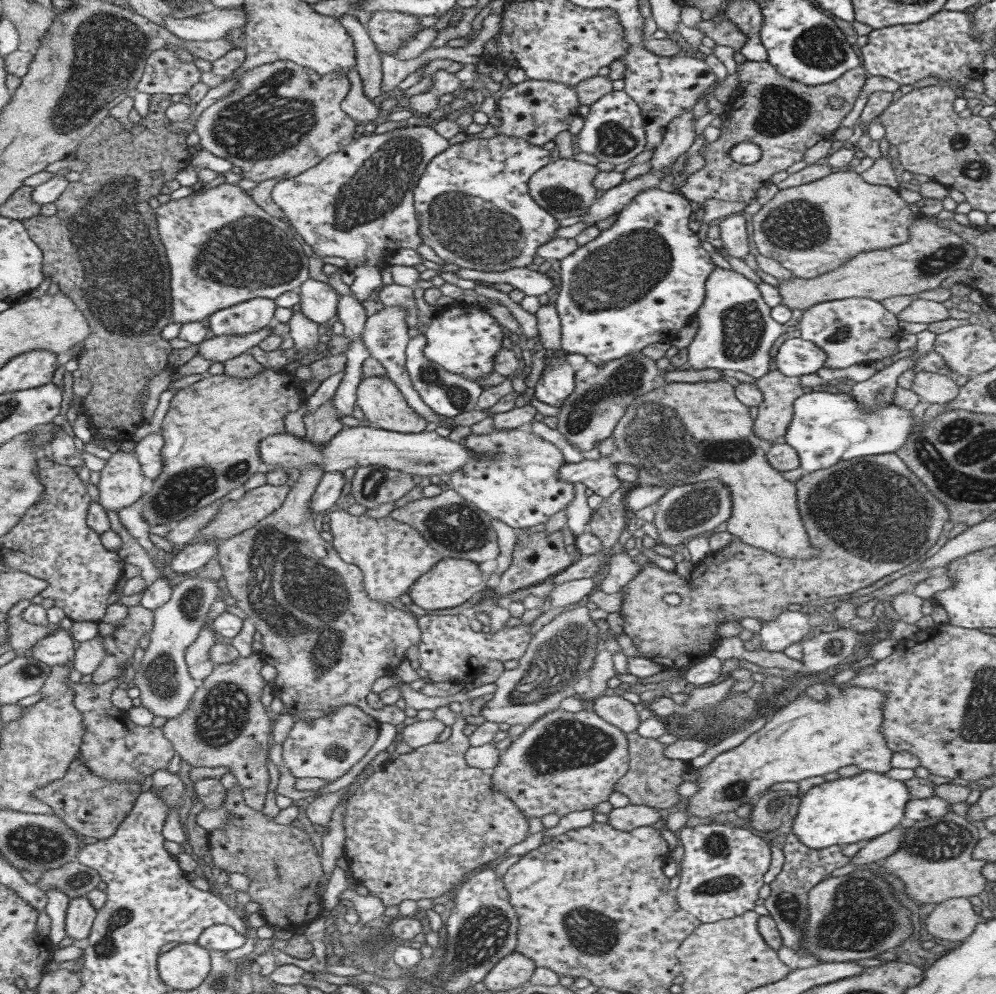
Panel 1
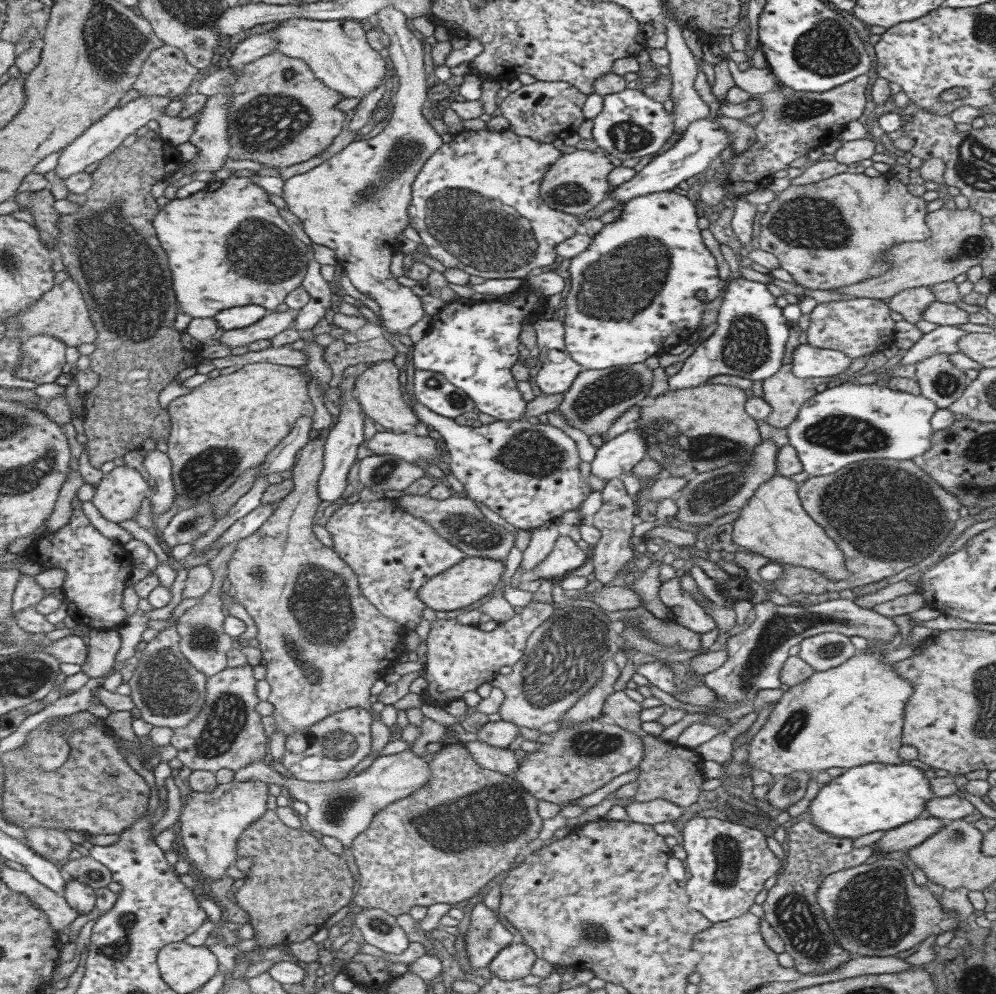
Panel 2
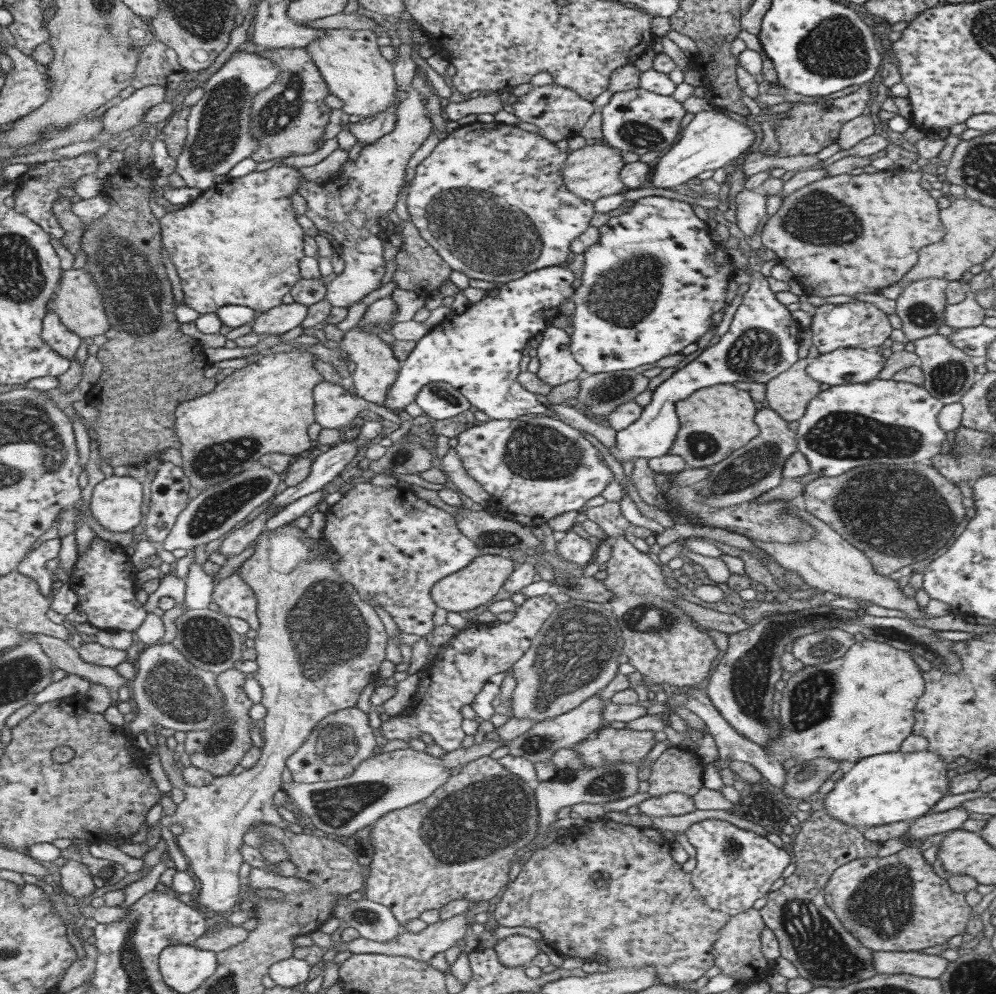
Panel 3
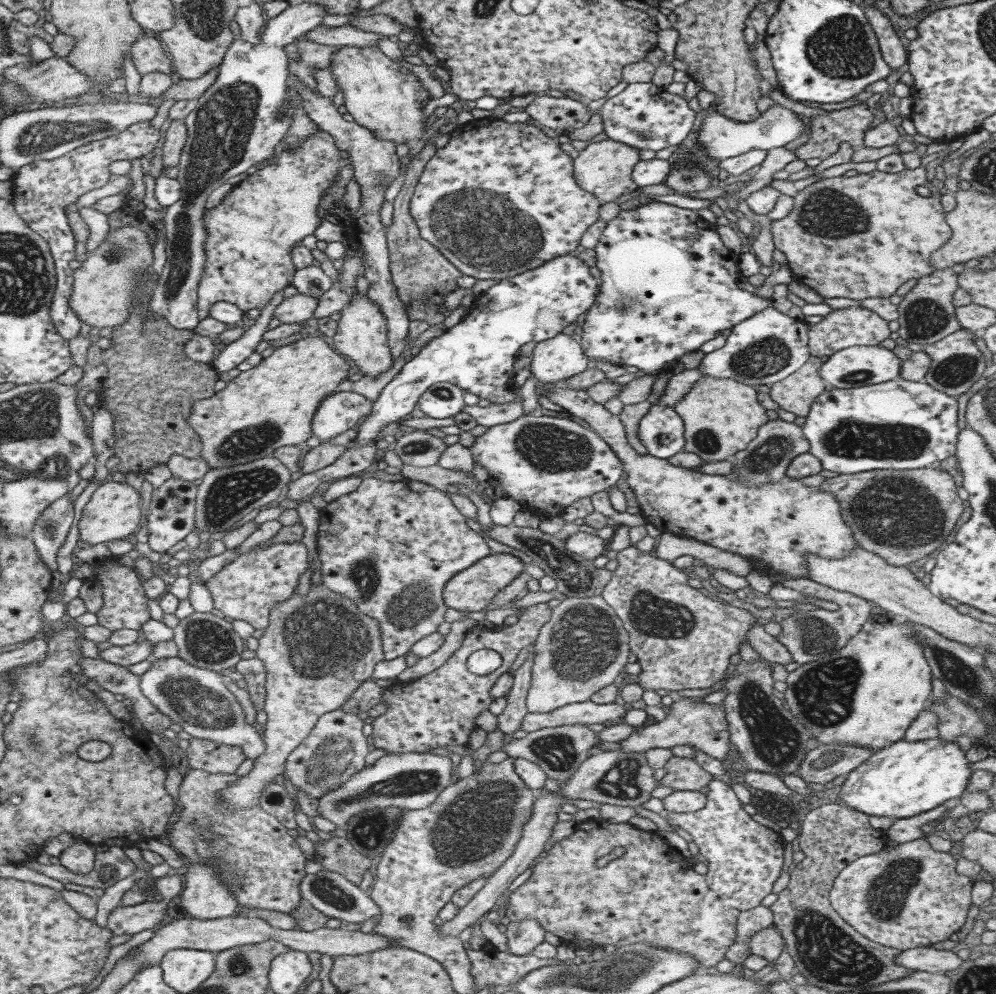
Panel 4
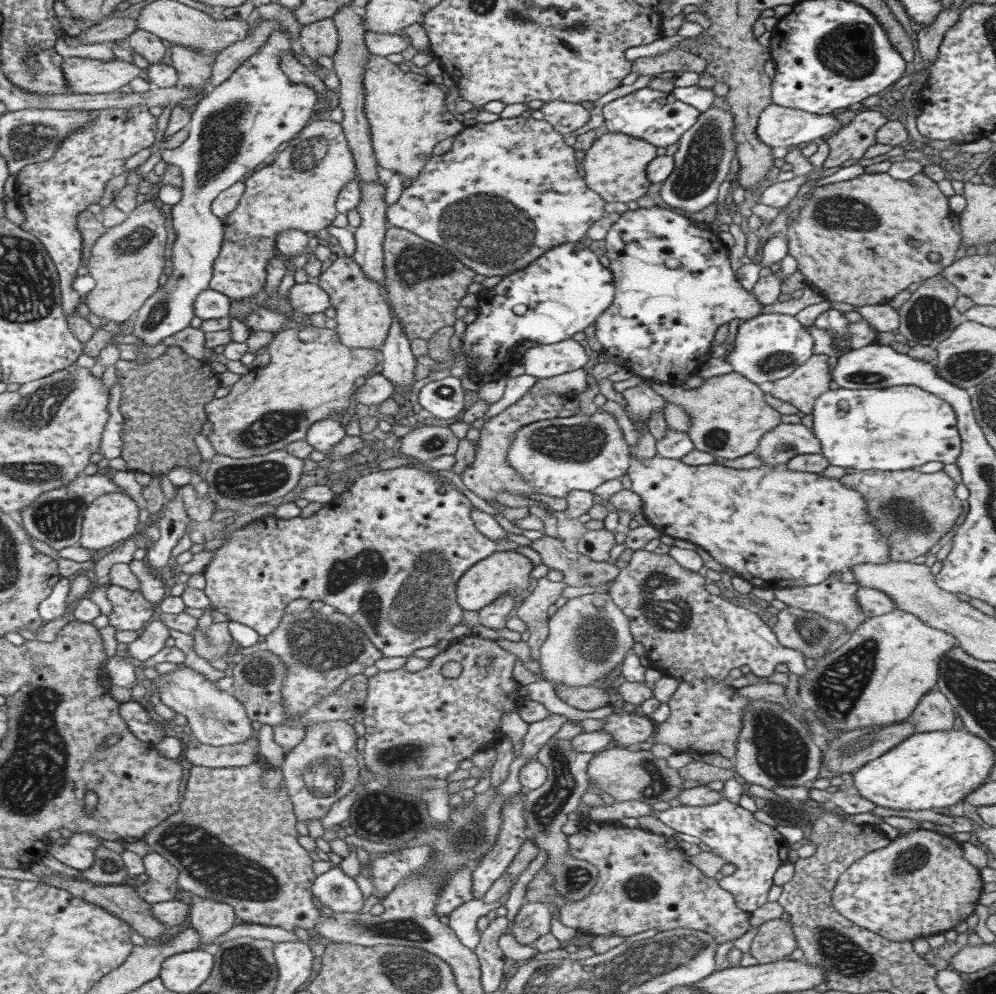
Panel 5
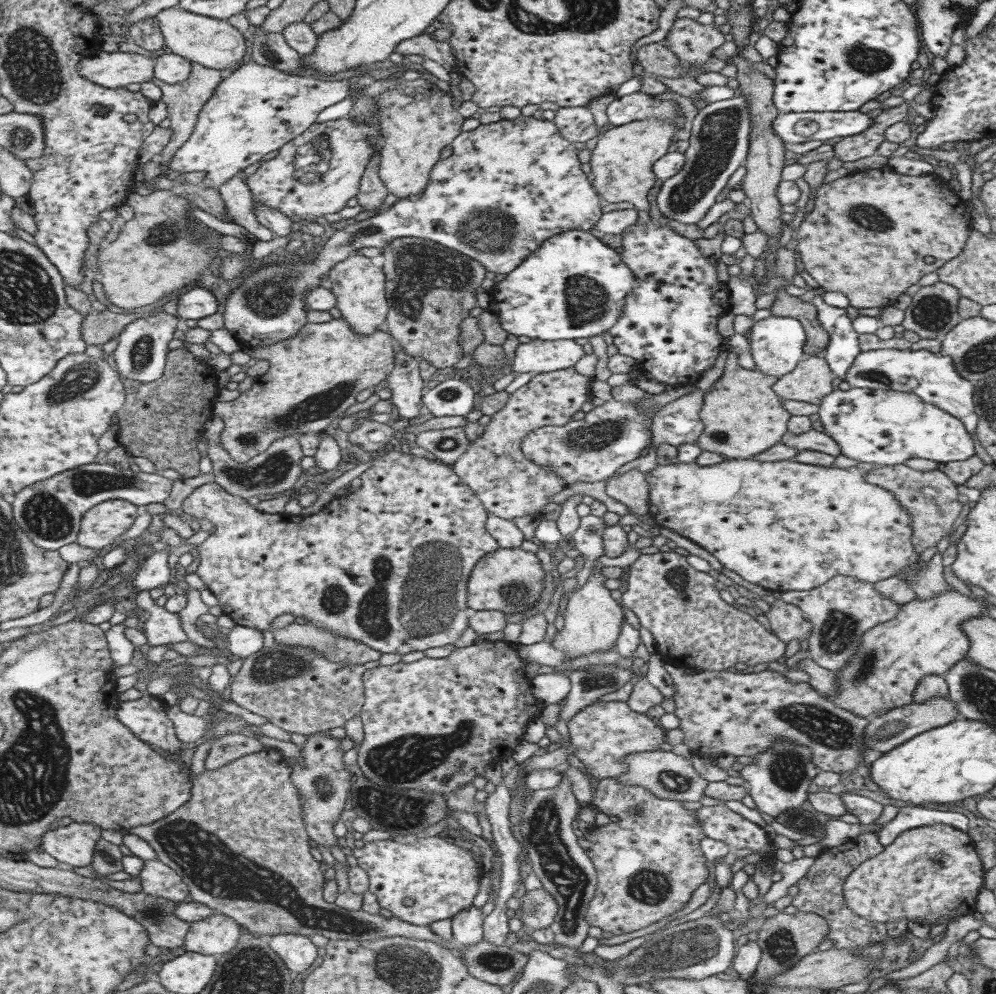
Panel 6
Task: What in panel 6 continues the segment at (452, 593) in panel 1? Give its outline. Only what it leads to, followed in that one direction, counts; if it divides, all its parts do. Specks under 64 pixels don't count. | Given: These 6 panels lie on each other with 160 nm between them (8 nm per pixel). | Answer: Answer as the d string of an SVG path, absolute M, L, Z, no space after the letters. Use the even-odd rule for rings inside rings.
M498 548L485 554L471 569L466 582L466 606L469 611L498 610L503 614L523 612L538 598L544 574L534 553L519 548Z

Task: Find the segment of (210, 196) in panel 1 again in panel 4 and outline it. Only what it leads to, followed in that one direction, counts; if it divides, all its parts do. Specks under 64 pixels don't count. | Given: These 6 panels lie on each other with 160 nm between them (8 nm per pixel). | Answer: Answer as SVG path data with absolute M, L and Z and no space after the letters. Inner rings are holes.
M318 130L313 136L305 139L297 148L295 148L295 151L280 149L276 154L276 157L273 158L271 164L259 166L254 173L247 175L244 180L234 185L227 193L227 196L221 199L221 204L219 204L219 206L213 209L209 208L209 210L205 209L204 229L206 230L206 237L204 238L204 272L201 274L199 282L197 283L197 302L195 303L195 306L197 307L197 320L199 322L203 318L208 317L209 307L214 302L219 301L235 305L243 312L251 310L251 308L258 308L261 310L267 306L267 302L273 298L275 292L282 291L283 288L291 282L291 278L293 278L293 273L296 271L296 268L292 263L290 250L294 248L304 236L313 234L315 228L317 228L319 221L317 220L316 209L319 207L319 200L323 192L331 186L332 180L337 177L341 167L345 165L345 161L339 157L339 153L340 151L334 145L333 137L323 130Z

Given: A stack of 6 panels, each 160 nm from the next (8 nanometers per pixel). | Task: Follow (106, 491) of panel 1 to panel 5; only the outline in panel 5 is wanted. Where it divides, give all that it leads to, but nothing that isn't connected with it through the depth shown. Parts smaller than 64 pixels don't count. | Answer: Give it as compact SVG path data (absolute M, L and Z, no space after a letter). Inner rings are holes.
M111 492L96 498L87 508L82 524L81 547L107 551L113 544L135 535L139 506L127 494Z

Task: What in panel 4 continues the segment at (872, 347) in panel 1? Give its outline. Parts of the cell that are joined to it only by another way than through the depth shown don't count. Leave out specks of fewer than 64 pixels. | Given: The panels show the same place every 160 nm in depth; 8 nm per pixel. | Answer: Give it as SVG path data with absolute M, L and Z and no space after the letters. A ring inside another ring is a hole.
M857 307L833 309L813 326L808 327L808 353L810 356L829 356L850 346L875 346L889 336L888 322L872 310Z

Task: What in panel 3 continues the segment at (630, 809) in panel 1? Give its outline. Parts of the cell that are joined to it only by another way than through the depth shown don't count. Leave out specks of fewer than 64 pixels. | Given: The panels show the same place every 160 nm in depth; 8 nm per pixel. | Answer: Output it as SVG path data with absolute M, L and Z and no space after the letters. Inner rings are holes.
M679 792L650 797L639 802L636 806L639 813L650 818L679 816L679 814L687 814L687 812L693 812L696 809L692 797Z

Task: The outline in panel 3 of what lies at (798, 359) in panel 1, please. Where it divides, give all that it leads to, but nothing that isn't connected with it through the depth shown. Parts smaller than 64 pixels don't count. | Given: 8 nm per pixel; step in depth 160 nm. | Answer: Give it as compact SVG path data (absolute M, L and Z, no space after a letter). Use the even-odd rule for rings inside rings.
M859 348L835 349L807 359L805 374L830 386L872 381L884 363L875 350Z

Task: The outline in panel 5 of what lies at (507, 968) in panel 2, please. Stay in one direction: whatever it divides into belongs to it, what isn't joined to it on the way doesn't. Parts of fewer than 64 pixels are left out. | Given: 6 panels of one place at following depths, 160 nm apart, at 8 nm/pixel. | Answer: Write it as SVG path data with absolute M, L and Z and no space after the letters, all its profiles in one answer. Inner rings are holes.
M525 903L510 922L511 936L517 944L531 944L550 933L552 908L545 903Z

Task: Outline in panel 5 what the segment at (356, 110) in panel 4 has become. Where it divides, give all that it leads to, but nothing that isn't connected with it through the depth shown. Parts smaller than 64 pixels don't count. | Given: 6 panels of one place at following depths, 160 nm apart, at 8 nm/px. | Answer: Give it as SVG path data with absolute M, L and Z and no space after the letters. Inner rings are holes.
M369 55L365 62L363 74L363 112L368 122L371 146L378 168L392 169L401 178L413 180L424 167L425 161L431 156L431 149L437 142L455 136L464 127L462 122L455 120L443 106L443 92L437 88L427 76L419 76L416 70L401 72L398 66L391 64L385 57Z

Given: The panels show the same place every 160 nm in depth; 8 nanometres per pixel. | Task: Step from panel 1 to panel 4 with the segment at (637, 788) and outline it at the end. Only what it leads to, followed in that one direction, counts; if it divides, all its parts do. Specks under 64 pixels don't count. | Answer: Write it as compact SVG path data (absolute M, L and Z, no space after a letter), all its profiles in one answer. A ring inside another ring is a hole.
M672 755L664 764L665 774L658 780L660 786L669 786L671 790L699 790L707 786L711 777L694 759Z

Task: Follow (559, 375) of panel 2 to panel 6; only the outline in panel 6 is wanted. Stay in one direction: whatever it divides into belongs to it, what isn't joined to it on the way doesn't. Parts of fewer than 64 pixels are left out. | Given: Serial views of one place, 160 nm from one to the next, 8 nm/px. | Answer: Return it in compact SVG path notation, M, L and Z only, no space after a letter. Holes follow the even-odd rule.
M531 339L527 343L519 343L517 345L509 370L513 370L518 374L528 372L531 375L553 370L563 370L565 368L571 368L583 354L581 345L575 343L573 340L542 341L539 339Z

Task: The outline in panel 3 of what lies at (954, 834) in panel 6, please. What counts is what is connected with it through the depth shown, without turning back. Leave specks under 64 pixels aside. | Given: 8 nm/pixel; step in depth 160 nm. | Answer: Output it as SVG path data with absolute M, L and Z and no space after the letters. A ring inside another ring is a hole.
M903 847L886 857L858 858L838 866L824 883L825 905L837 921L869 951L909 952L945 944L951 936L963 934L972 908L966 904L965 892L953 892L946 880L933 873L921 851Z

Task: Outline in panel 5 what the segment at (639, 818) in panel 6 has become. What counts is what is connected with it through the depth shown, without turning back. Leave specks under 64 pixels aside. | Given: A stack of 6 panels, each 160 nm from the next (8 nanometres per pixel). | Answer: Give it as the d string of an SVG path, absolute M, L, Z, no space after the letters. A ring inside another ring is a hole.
M618 826L615 830L599 830L597 834L583 834L589 838L589 844L583 844L583 856L581 858L581 844L577 846L577 833L566 836L568 854L577 860L585 860L597 868L595 885L581 902L569 902L565 904L561 896L553 891L551 885L554 880L545 867L541 867L527 883L525 889L525 903L545 903L549 908L557 908L559 922L573 929L587 931L594 936L631 936L647 930L657 930L657 933L672 929L690 929L705 932L711 935L712 940L718 944L729 942L739 938L751 927L759 927L765 922L779 919L783 909L777 902L765 902L753 912L747 914L737 909L734 899L721 887L717 881L705 877L694 865L691 865L682 850L676 846L672 838L661 834L651 833L642 828L624 828Z

